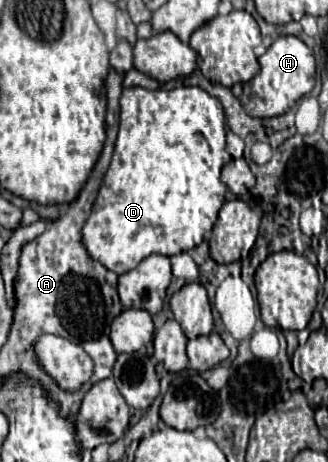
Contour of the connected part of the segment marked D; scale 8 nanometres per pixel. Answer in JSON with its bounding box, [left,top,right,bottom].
[81,85,231,274]

